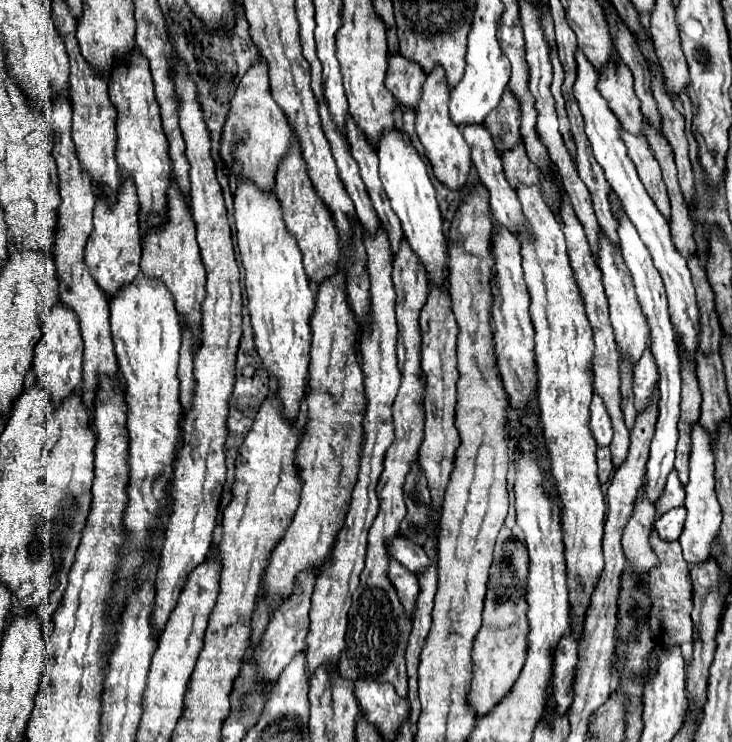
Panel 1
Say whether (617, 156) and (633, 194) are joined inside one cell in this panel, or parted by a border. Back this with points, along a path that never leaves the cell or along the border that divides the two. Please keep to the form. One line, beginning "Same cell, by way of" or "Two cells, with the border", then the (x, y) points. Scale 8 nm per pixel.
Same cell, by way of (626, 185)

